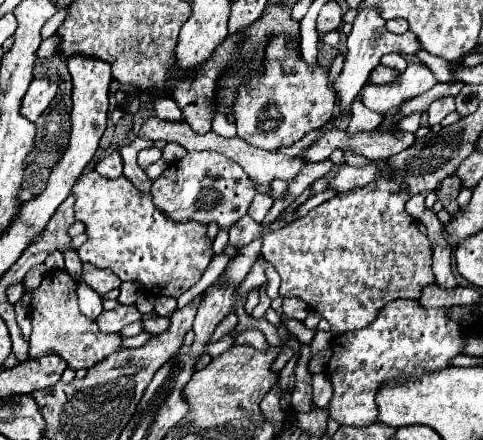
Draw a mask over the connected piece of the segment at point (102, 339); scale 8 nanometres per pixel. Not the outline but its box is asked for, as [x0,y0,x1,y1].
[29,272,123,370]

